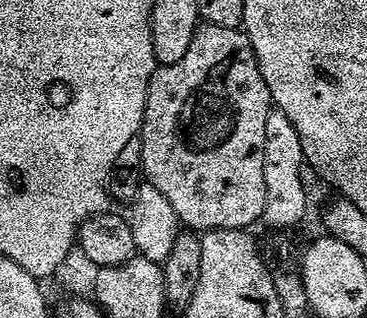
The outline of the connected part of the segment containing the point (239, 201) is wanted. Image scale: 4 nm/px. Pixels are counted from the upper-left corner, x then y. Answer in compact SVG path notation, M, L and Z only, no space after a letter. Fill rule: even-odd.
M202 23L198 27L196 34L191 38L191 46L187 46L187 54L179 58L179 62L174 64L162 64L153 73L147 98L145 99L145 109L143 110L143 122L139 139L143 150L143 166L141 167L144 179L149 181L151 186L159 191L177 215L178 221L186 229L198 234L210 232L216 228L240 228L248 229L248 224L258 223L264 214L265 186L263 176L264 160L264 131L267 125L267 116L271 109L267 82L263 82L263 74L259 70L259 62L255 58L255 50L251 46L249 37L245 35L241 28L231 26L215 26L214 24Z

